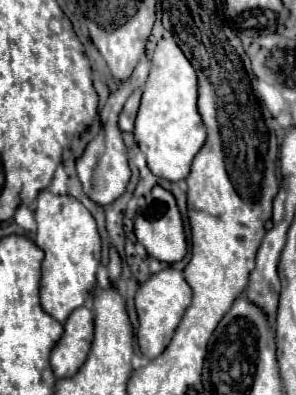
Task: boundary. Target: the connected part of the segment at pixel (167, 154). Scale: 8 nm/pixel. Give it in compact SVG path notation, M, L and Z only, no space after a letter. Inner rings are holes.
M161 39L155 47L135 121L135 141L145 145L149 169L167 181L179 181L189 175L191 161L205 141L205 127L197 111L197 75L173 39Z

